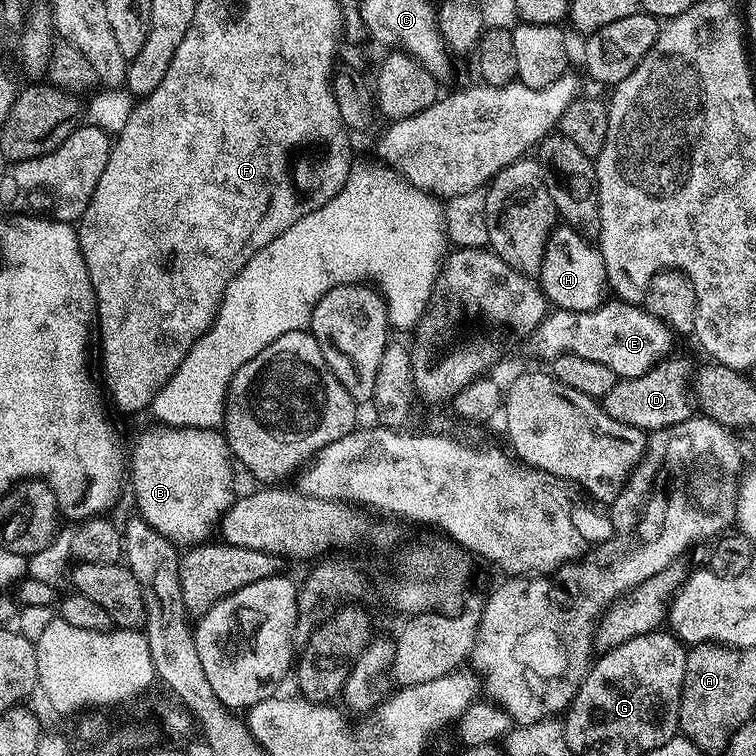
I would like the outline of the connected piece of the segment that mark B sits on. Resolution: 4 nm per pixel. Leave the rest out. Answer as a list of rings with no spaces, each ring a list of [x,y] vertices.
[[[157,423],[155,427],[146,429],[137,438],[136,445],[130,448],[130,484],[132,480],[132,492],[136,495],[136,508],[140,511],[137,512],[139,519],[147,522],[154,530],[158,530],[158,534],[162,534],[177,546],[203,544],[211,537],[208,536],[211,532],[215,533],[219,529],[220,522],[224,519],[228,509],[231,508],[234,499],[234,493],[232,493],[232,468],[234,469],[234,464],[228,451],[228,439],[225,438],[223,431],[214,428],[175,428],[173,424],[162,423]]]

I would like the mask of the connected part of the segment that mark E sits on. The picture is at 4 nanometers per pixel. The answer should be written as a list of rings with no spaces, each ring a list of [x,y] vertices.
[[[605,301],[594,311],[551,311],[533,333],[537,352],[549,360],[572,352],[580,358],[608,366],[619,379],[640,377],[671,355],[676,336],[668,325],[635,303],[613,301]]]

